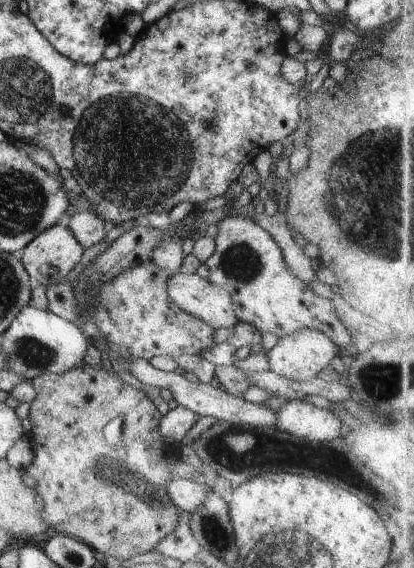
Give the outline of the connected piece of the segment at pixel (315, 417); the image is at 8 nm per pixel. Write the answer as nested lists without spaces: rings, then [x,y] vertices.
[[[286,399],[277,411],[278,430],[306,440],[333,441],[344,436],[344,424],[329,409],[298,399]]]

